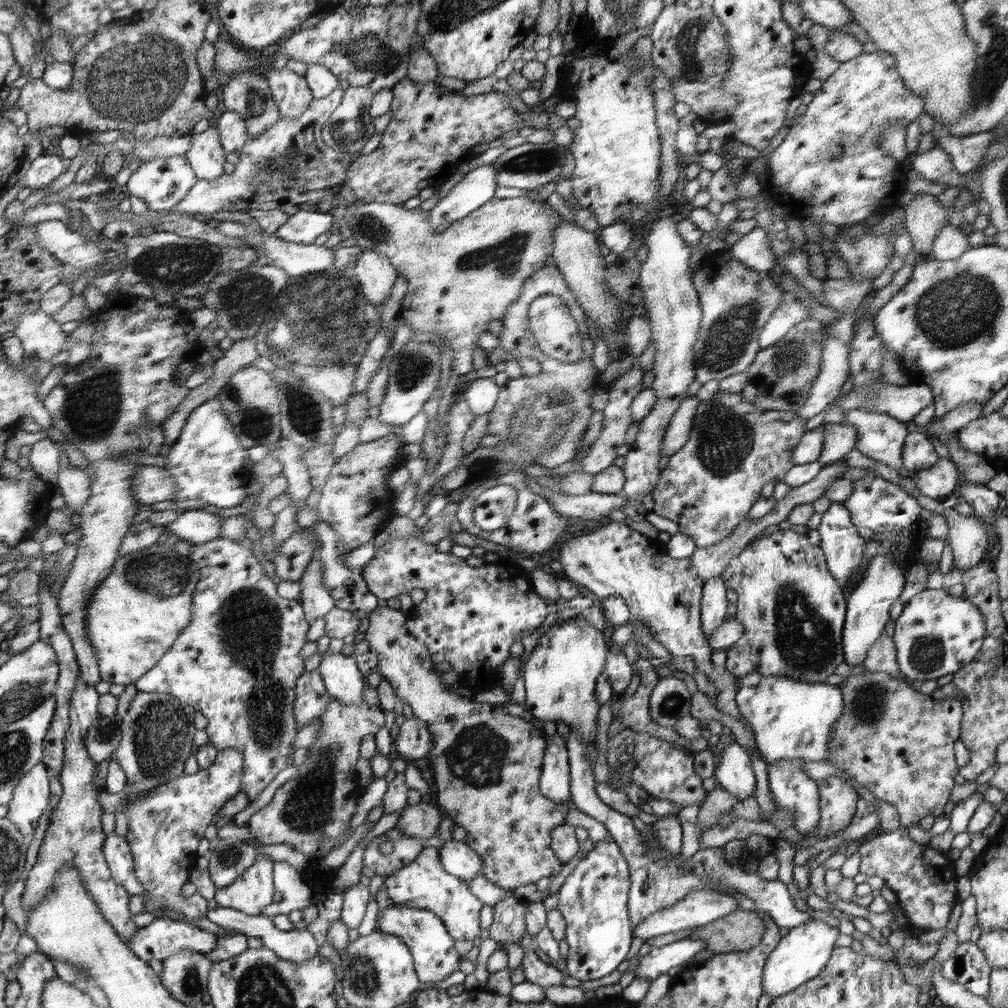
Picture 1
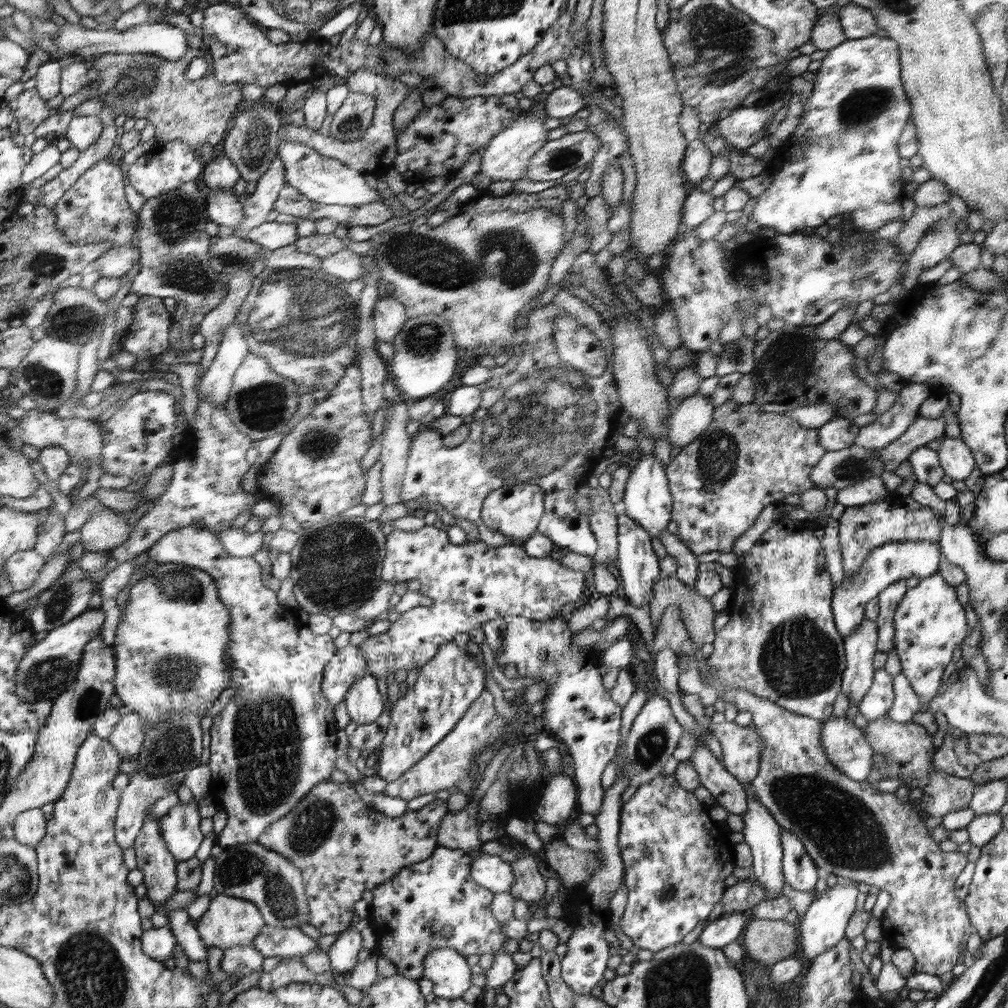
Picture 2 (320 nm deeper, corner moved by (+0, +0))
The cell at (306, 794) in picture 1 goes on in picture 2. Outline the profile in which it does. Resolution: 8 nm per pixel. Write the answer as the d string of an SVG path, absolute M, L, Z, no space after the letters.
M327 780L317 784L292 812L271 824L257 843L288 858L302 872L310 916L308 923L318 928L322 935L340 934L351 927L354 904L362 898L364 890L373 891L380 884L390 882L390 878L402 872L404 868L424 862L433 856L438 847L436 831L449 812L445 800L434 799L418 810L406 811L398 818L389 817L385 813L368 808L368 804L360 799L360 795L350 783Z

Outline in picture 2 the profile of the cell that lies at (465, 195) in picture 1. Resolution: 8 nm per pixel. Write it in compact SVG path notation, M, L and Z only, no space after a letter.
M522 111L521 115L512 124L503 128L489 143L482 157L481 174L485 183L496 180L518 180L525 178L528 163L532 156L547 145L548 128L544 125L544 119L536 113L529 115L528 111Z

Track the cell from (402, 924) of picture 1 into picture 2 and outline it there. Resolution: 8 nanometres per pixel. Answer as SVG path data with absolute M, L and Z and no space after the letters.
M437 948L425 958L424 978L432 982L434 994L438 998L454 1000L462 998L472 985L472 970L458 951L452 948Z

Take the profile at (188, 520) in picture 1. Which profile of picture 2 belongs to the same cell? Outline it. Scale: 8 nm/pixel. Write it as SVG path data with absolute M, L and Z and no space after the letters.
M234 526L218 533L218 536L226 550L236 557L254 556L267 541L262 531L248 533L244 528Z

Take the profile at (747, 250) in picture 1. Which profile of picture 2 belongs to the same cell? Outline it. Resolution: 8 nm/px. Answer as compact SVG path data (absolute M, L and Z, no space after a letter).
M877 34L862 37L858 40L846 39L842 41L842 44L828 51L828 54L822 59L822 66L817 72L816 78L813 80L814 87L812 95L808 98L808 103L806 103L806 115L802 118L802 123L795 128L795 131L788 141L778 148L780 152L782 152L782 150L786 152L784 166L780 166L780 170L775 172L770 169L771 164L769 165L766 171L770 172L772 184L769 189L766 189L766 191L758 197L758 202L752 210L752 214L749 215L752 215L752 218L758 222L760 227L769 226L780 234L800 233L803 228L815 229L816 227L824 226L824 224L832 223L835 216L838 216L838 214L852 213L856 212L856 210L860 210L864 218L866 218L866 214L876 216L876 218L878 218L878 224L874 222L874 228L880 228L880 226L884 226L889 222L900 221L903 213L903 188L906 183L902 182L901 176L903 168L900 166L901 157L898 154L898 145L902 131L907 125L911 115L911 104L901 79L898 45L895 40L892 40L890 37L881 37Z

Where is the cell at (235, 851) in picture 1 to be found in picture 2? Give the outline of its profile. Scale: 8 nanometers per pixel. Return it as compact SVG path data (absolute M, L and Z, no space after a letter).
M251 843L227 847L215 861L214 890L218 894L252 902L261 910L262 917L269 926L300 928L301 924L309 924L302 872L288 858L264 848L261 844Z

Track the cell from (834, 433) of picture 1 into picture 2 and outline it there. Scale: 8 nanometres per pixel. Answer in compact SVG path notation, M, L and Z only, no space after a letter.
M908 383L900 390L895 404L868 426L859 428L854 445L869 449L886 448L898 440L919 417L919 408L931 395L931 389L918 383Z

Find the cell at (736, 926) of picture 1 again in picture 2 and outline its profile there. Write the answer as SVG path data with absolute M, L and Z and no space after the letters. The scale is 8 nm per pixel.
M750 919L740 941L747 956L762 966L772 966L800 954L798 928L783 919Z

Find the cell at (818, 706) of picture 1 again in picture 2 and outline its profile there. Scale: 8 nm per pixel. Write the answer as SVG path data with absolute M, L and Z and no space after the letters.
M842 716L824 721L821 741L830 762L856 782L868 780L872 774L872 756L875 750L863 735L863 730Z

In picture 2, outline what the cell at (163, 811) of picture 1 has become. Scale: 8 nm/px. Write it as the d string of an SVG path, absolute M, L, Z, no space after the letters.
M194 797L188 804L178 802L159 821L160 834L166 842L166 848L169 848L177 862L186 862L196 857L196 850L204 834L200 832L200 814Z

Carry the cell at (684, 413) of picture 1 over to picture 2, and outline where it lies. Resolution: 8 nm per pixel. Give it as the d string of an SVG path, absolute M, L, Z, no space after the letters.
M694 395L673 406L668 418L668 439L672 446L695 442L712 423L714 406L708 397Z

